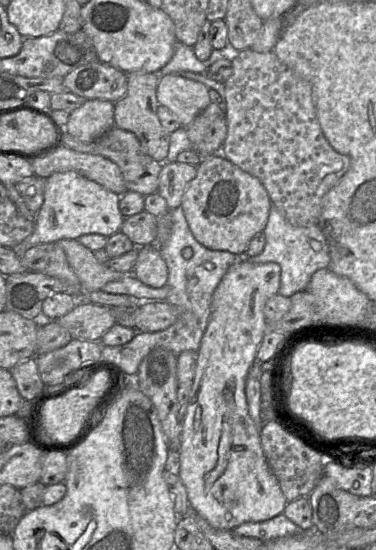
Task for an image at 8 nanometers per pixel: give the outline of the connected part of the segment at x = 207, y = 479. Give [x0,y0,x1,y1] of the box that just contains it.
[178,256,287,530]

